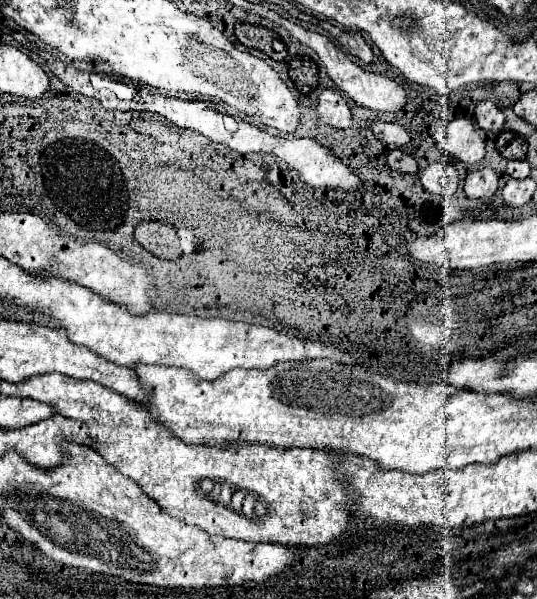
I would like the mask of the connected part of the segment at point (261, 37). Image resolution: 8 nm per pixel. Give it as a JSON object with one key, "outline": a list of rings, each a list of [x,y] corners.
{"outline":[[[236,23],[234,35],[244,47],[260,49],[262,53],[266,53],[270,59],[274,59],[278,63],[286,61],[286,57],[288,57],[288,51],[286,51],[286,45],[282,43],[282,39],[274,31],[270,31],[266,27]]]}

